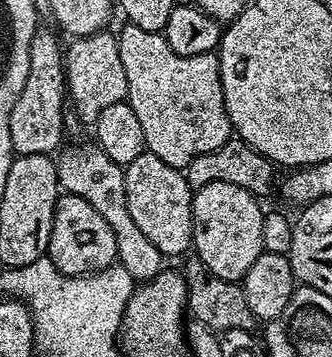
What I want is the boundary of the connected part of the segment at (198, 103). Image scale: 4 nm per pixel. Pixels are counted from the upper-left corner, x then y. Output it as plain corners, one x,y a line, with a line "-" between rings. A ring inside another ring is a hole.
125,23
122,31
116,32
119,45
119,58
123,61
123,73
127,73
128,103
139,117
139,126
143,129
146,152
167,165
183,169
195,157
219,149
234,134
233,124
225,108
223,85
221,84
221,61
216,54
179,57
171,45
167,45
160,31
144,31
139,25

